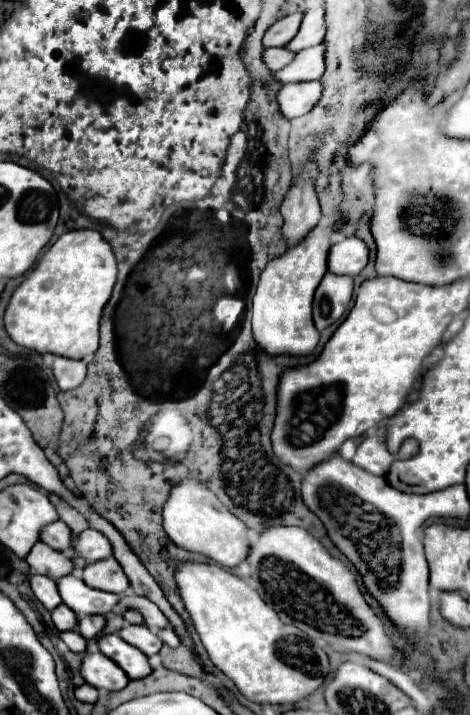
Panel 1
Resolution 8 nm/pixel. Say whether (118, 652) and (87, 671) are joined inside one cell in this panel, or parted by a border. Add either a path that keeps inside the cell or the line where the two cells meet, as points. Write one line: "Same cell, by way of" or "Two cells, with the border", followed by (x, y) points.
Two cells, with the border (99, 651), (106, 655), (106, 657), (112, 659), (114, 663), (117, 663), (131, 680)

